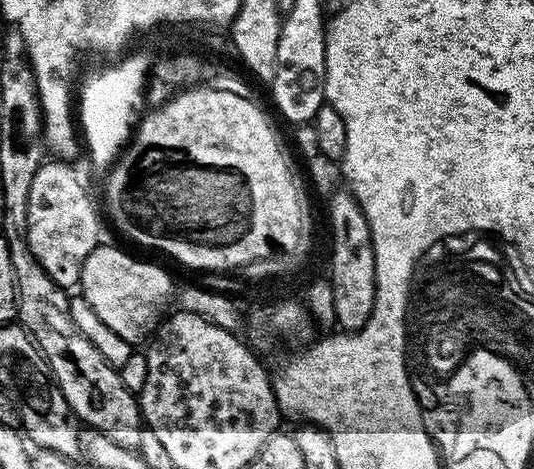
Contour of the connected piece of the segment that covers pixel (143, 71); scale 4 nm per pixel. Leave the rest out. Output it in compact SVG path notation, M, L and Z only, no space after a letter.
M135 52L132 56L124 55L115 66L109 66L105 70L95 70L89 73L80 81L77 94L77 112L81 114L79 124L85 141L85 146L89 148L91 158L91 168L99 180L104 179L108 172L114 167L119 153L130 143L135 127L141 118L139 106L143 91L146 89L150 67L153 63L153 56L147 52Z

